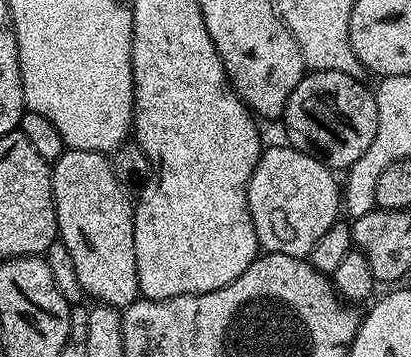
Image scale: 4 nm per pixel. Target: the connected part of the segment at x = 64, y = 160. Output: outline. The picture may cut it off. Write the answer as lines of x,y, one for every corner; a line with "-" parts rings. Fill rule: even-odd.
63,150
52,164
52,192
58,221
58,236
72,256
76,267
76,280
80,280
83,295
94,297
95,303
103,306
125,308
137,302
138,273
136,272
136,240
134,239
134,202
125,194
110,167
110,158
91,150

